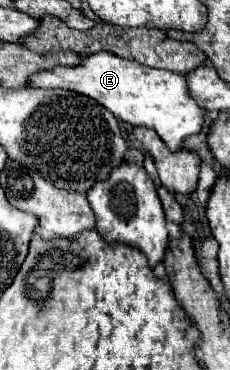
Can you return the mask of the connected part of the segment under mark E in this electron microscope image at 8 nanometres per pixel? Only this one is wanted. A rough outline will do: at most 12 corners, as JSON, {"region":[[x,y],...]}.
{"region":[[106,51],[28,87],[92,97],[170,151],[204,125],[184,75]]}

